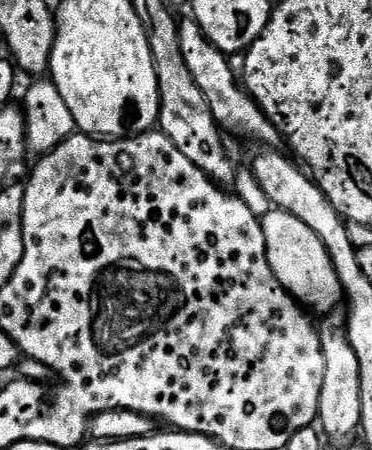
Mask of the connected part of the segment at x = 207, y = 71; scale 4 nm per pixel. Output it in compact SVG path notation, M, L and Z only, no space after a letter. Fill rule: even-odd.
M192 18L180 21L179 46L183 46L183 58L187 58L187 67L195 77L199 90L203 90L203 98L207 98L207 106L211 106L211 114L215 114L217 124L226 133L239 132L249 138L258 140L261 146L277 146L282 143L282 133L263 114L263 110L245 91L242 81L233 73L229 65L230 57L221 52L203 34L199 22Z

